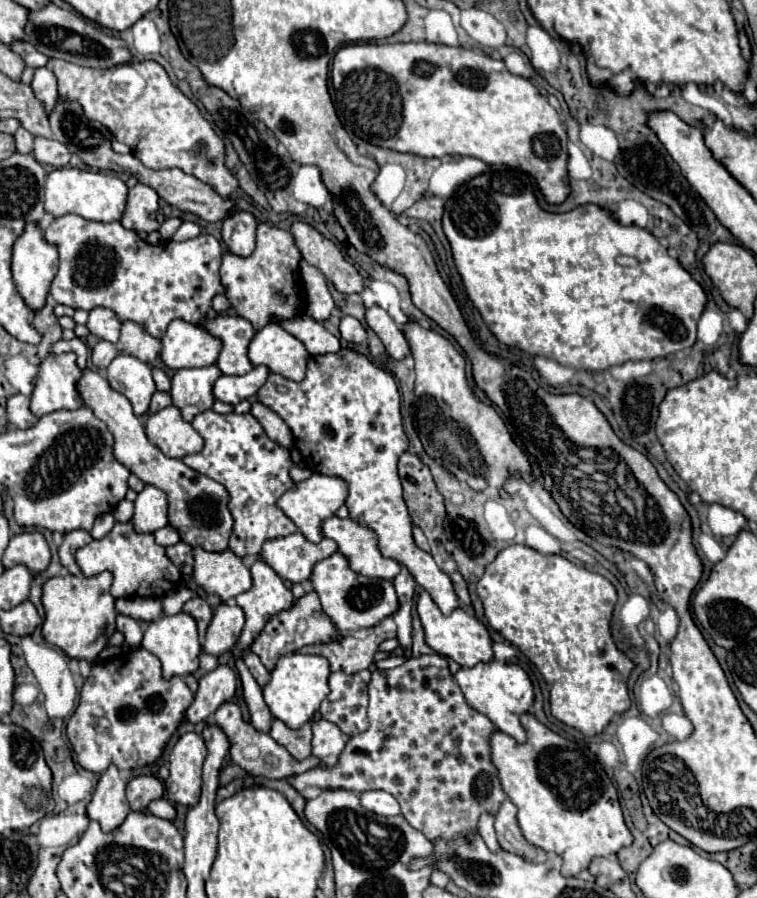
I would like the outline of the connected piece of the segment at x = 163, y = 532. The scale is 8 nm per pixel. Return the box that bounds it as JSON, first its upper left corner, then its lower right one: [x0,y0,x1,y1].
[153,525,179,547]

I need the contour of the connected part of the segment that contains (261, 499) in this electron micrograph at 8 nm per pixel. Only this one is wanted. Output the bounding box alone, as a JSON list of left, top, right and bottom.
[183,409,297,557]

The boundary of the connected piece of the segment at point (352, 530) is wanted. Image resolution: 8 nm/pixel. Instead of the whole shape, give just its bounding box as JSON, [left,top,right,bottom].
[321,515,401,579]

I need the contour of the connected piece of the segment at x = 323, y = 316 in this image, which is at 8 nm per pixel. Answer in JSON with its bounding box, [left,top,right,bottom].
[299,261,335,323]

